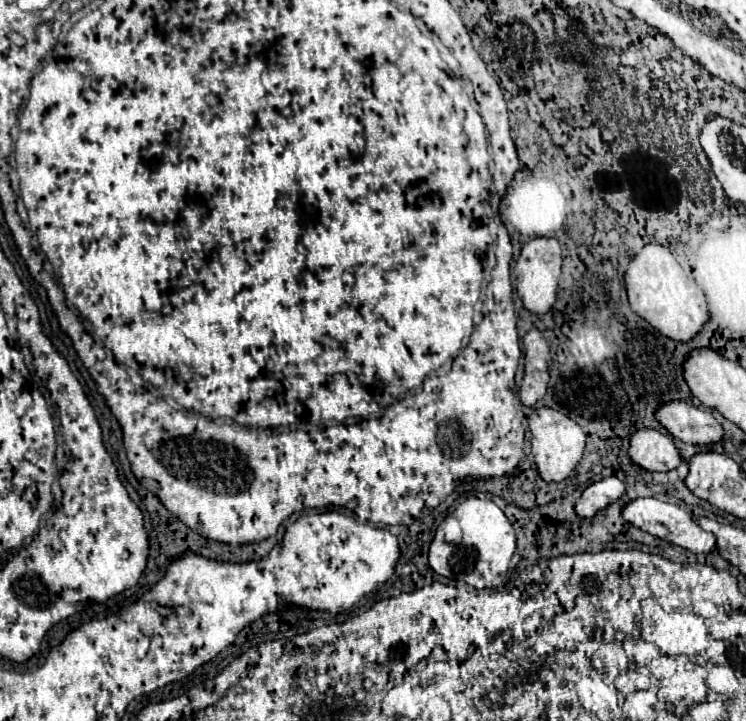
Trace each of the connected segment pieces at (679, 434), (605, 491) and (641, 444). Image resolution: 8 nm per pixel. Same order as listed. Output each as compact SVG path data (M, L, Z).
M668 401L656 409L656 419L674 439L690 445L712 445L722 439L722 425L702 407L686 401Z
M604 477L598 483L592 483L584 489L582 497L576 503L576 515L580 517L594 517L598 511L608 507L610 503L618 501L624 493L624 483L618 477Z
M638 429L630 437L628 455L646 471L672 471L682 463L672 437L656 429Z

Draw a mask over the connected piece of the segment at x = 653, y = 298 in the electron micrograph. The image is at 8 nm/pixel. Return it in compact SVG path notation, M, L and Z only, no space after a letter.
M644 245L642 251L630 259L630 265L624 273L624 283L632 311L646 319L664 337L674 341L688 341L690 335L696 335L708 321L706 297L702 289L684 273L680 263L674 261L672 251L664 245Z

